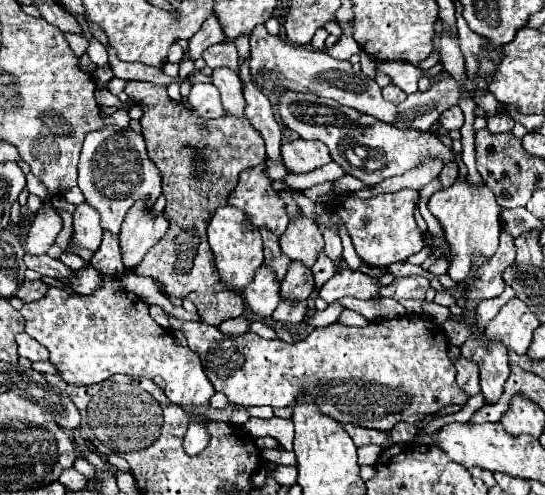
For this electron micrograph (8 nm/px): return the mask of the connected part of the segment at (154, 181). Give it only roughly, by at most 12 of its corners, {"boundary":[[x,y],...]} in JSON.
{"boundary":[[89,132],[79,188],[117,236],[137,200],[161,196],[141,134]]}

